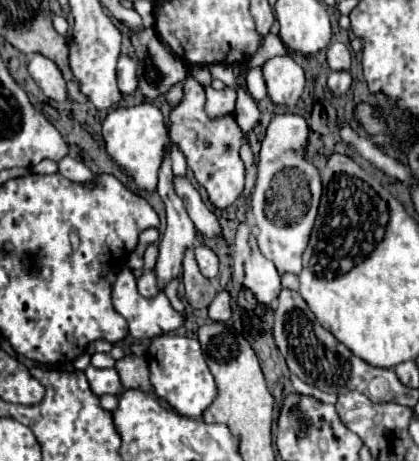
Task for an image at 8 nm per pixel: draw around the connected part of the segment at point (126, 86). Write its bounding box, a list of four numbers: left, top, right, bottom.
[117,55,137,95]

